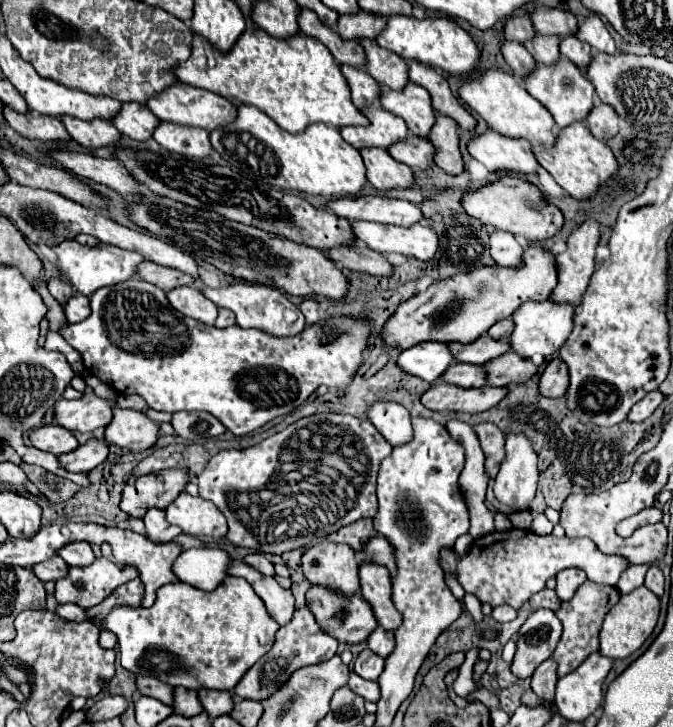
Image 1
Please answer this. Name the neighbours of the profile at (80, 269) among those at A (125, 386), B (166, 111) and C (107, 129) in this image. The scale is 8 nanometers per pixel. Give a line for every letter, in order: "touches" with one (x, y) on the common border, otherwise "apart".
A: touches (111, 284)
B: apart
C: apart

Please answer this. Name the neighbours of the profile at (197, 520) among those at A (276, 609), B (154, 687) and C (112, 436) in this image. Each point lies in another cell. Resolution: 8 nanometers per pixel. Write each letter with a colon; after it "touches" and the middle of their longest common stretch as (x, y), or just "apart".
A: apart
B: apart
C: apart

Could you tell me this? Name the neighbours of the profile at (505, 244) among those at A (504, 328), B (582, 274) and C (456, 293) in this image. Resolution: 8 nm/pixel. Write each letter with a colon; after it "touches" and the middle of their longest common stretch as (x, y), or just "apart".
A: apart
B: apart
C: touches (513, 267)

